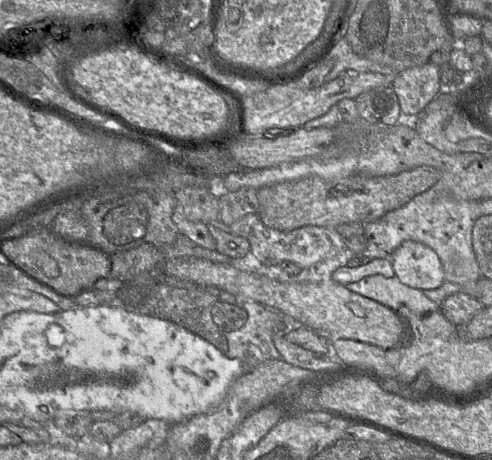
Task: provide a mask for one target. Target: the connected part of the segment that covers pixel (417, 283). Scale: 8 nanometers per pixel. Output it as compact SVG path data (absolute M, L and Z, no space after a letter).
M412 240L403 242L390 260L395 276L409 287L429 290L440 287L445 281L438 254L423 243Z

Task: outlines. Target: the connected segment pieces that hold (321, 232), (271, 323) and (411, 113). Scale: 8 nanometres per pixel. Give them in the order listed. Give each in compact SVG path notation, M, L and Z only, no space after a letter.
M257 213L247 214L230 225L224 225L219 217L211 224L224 232L246 238L250 244L250 252L263 265L279 265L282 261L289 260L303 269L334 256L346 247L336 228L302 226L291 231L280 231L266 226Z
M237 294L235 298L235 305L246 311L247 319L242 327L225 334L228 349L224 354L228 358L239 358L243 361L248 346L254 344L259 347L266 360L282 359L273 342L274 332L283 330L286 334L303 327L303 323L281 310L260 304L243 294Z
M427 62L406 69L395 77L392 86L397 95L403 119L413 119L441 93L440 67Z

